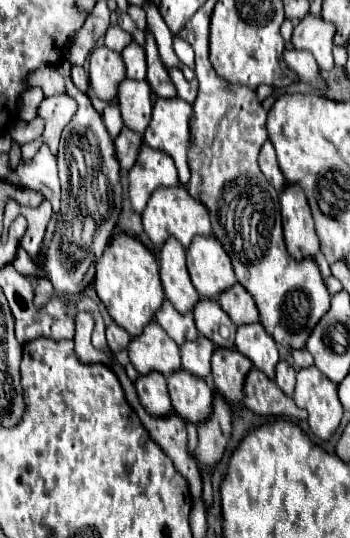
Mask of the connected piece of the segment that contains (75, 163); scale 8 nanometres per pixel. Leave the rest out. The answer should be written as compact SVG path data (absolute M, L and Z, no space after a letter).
M62 59L56 69L64 79L66 93L78 103L78 113L64 127L60 147L58 147L58 169L62 181L62 211L58 215L58 225L54 239L48 249L46 273L58 295L76 299L92 283L94 269L102 257L112 229L118 221L122 207L122 185L120 185L120 167L114 157L114 141L108 135L100 113L92 107L92 101L82 93L72 79L68 79L70 61Z

